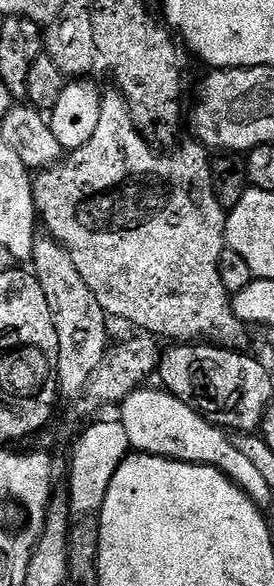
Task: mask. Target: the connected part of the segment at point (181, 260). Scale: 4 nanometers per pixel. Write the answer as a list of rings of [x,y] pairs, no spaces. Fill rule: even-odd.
[[[111,89],[111,92],[103,95],[101,121],[97,121],[97,129],[93,129],[93,137],[89,137],[89,141],[85,141],[85,145],[70,152],[55,166],[40,170],[34,176],[35,210],[42,226],[43,223],[47,226],[48,233],[46,234],[67,248],[69,257],[73,259],[73,265],[77,267],[85,285],[92,291],[101,309],[112,320],[124,319],[125,322],[132,323],[140,332],[154,335],[163,341],[171,339],[167,341],[178,341],[183,345],[190,344],[192,341],[210,341],[220,347],[246,352],[250,348],[247,346],[251,343],[250,337],[247,336],[248,328],[235,316],[235,310],[231,308],[232,296],[225,289],[225,285],[221,285],[219,266],[221,265],[221,253],[227,247],[228,212],[221,205],[215,192],[213,159],[207,156],[210,155],[208,148],[198,141],[190,142],[180,142],[170,153],[160,153],[143,138],[143,133],[133,125],[133,117],[127,108],[126,99],[119,94],[118,90]]]

